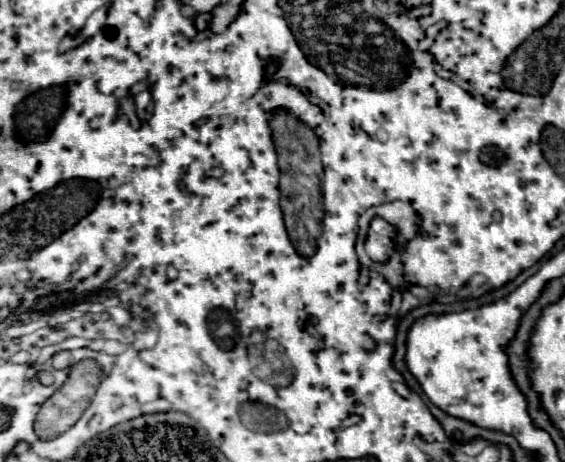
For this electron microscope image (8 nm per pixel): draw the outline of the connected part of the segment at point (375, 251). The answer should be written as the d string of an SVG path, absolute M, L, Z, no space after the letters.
M375 217L366 236L365 251L373 261L385 263L391 258L390 242L394 242L395 238L394 227L384 219Z

